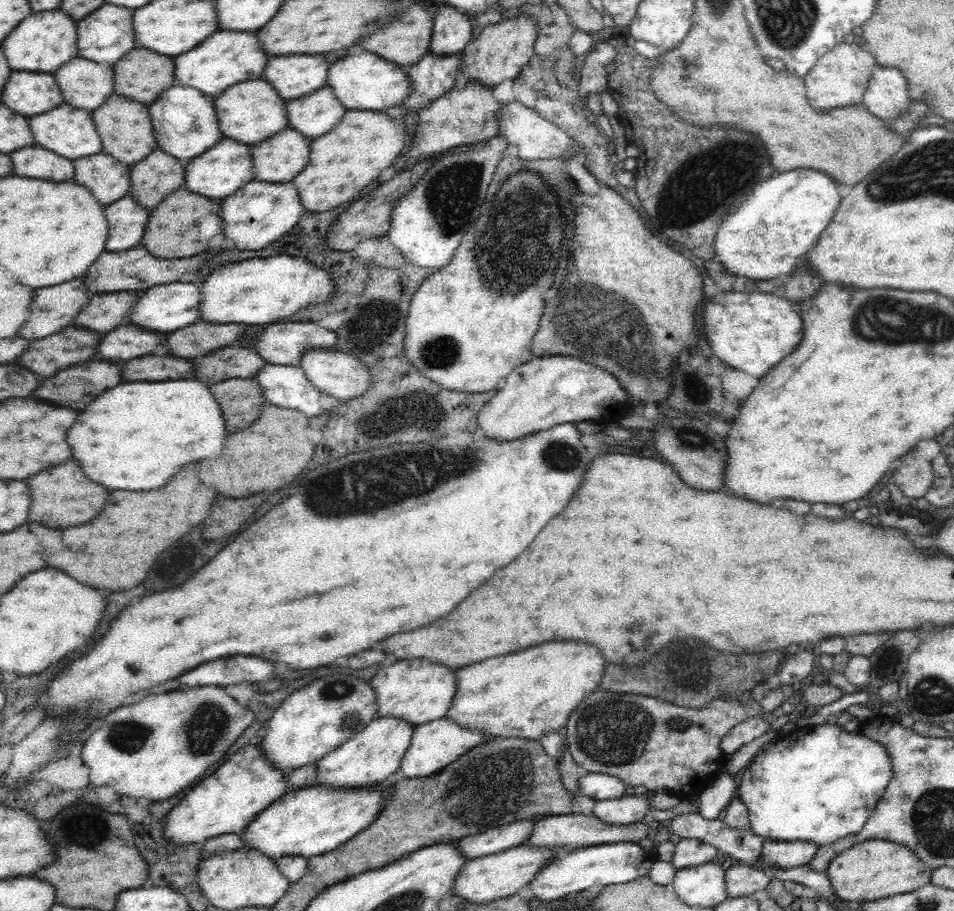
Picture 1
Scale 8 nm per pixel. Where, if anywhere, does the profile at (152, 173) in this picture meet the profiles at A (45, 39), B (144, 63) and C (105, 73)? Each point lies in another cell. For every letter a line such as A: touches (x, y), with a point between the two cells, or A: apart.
A: apart
B: apart
C: apart

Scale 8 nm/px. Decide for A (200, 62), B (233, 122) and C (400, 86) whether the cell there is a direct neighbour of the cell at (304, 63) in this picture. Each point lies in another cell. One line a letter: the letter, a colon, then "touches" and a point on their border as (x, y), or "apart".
A: touches (265, 67)
B: touches (274, 89)
C: touches (327, 73)

